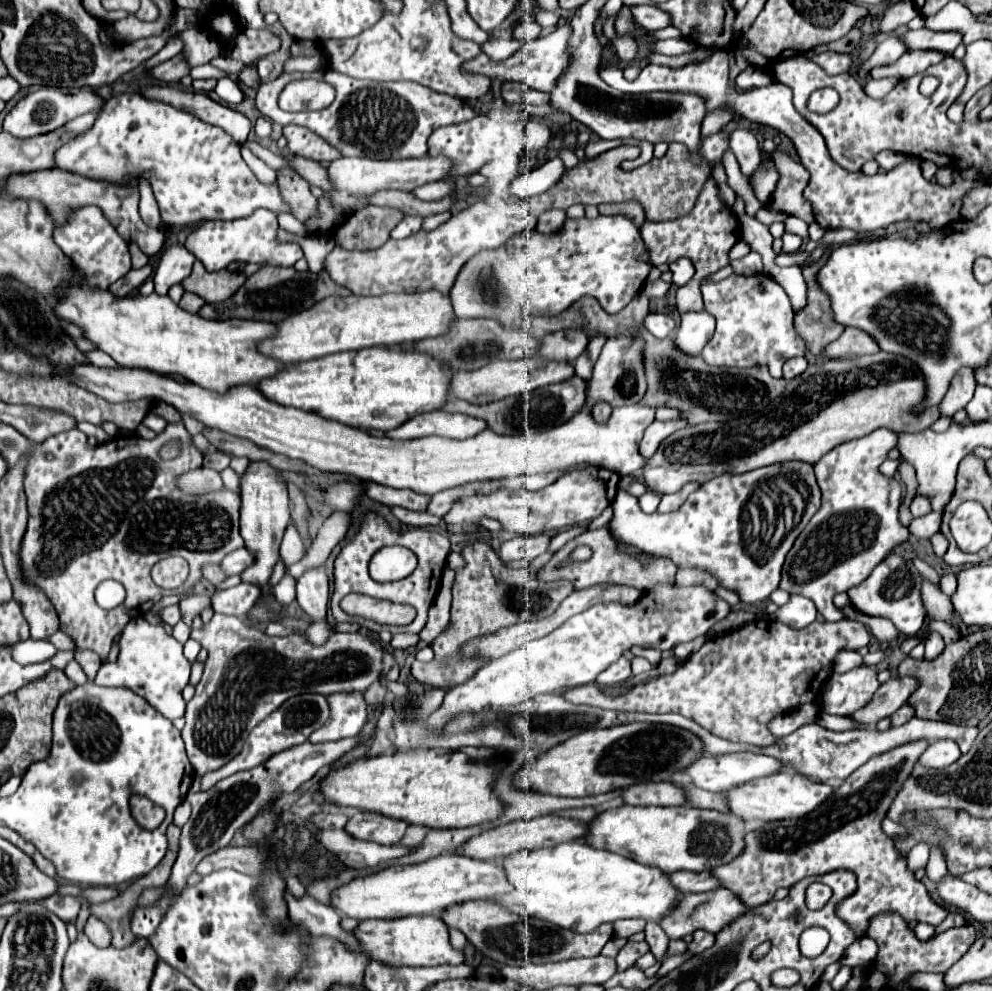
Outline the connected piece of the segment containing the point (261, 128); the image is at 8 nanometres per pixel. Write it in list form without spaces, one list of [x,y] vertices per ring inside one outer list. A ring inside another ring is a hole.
[[[259,117],[257,123],[255,123],[255,133],[257,133],[257,137],[259,137],[261,141],[263,141],[263,139],[269,139],[269,137],[271,137],[271,131],[273,131],[271,121],[265,119],[265,117]]]

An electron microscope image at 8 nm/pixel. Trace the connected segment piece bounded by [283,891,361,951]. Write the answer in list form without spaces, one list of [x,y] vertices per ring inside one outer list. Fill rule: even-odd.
[[[285,891],[283,899],[289,907],[289,917],[299,925],[303,923],[305,927],[309,927],[311,935],[315,935],[315,937],[321,937],[321,935],[333,937],[333,939],[341,941],[343,945],[351,947],[351,951],[361,949],[355,935],[347,933],[341,927],[341,917],[333,907],[329,907],[325,903],[319,903],[317,899],[313,899],[307,893],[303,897],[295,897],[295,895],[291,895],[291,891]]]

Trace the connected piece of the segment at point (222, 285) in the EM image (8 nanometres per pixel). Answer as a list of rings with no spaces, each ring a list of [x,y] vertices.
[[[195,261],[191,275],[181,281],[185,291],[203,297],[207,303],[227,301],[231,295],[235,295],[235,291],[243,283],[245,283],[245,275],[241,275],[241,273],[229,273],[227,269],[209,273],[203,267],[203,263],[199,263],[199,261]]]

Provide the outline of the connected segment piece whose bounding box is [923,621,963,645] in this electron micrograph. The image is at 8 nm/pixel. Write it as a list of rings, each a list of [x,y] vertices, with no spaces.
[[[931,621],[923,632],[923,639],[925,638],[925,635],[932,630],[941,633],[945,639],[946,645],[955,643],[963,637],[963,634],[959,635],[958,632],[948,623],[942,621]]]

